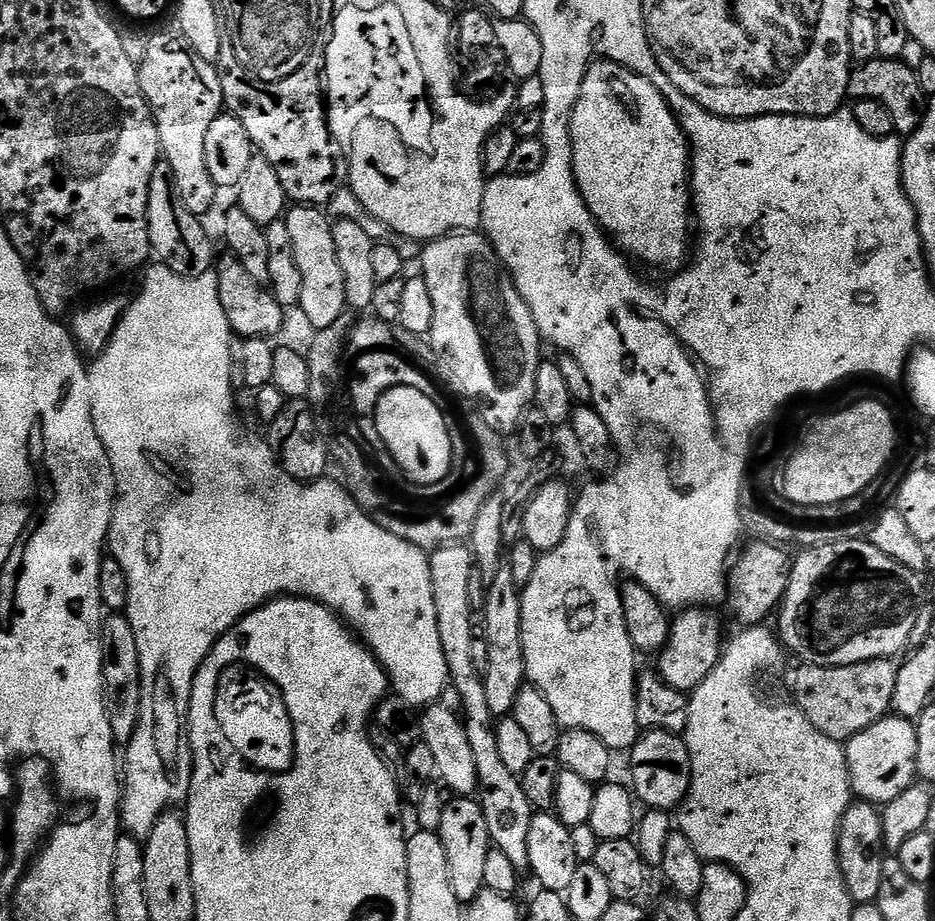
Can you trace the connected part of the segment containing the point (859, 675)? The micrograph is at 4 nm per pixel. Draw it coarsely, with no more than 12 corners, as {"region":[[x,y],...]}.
{"region":[[895,659],[795,666],[791,699],[847,742],[892,712]]}

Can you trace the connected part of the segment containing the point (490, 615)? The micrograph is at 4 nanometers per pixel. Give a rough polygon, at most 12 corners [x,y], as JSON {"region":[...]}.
{"region":[[502,562],[487,585],[482,675],[496,718],[526,680],[520,586]]}

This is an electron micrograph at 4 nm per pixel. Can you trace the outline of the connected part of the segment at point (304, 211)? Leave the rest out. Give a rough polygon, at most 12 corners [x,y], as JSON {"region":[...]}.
{"region":[[316,206],[286,212],[302,298],[318,330],[348,308],[333,221]]}

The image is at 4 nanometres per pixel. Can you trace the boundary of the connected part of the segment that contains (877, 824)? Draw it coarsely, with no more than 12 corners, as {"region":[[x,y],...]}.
{"region":[[877,805],[842,814],[836,853],[853,905],[877,903],[886,853]]}

